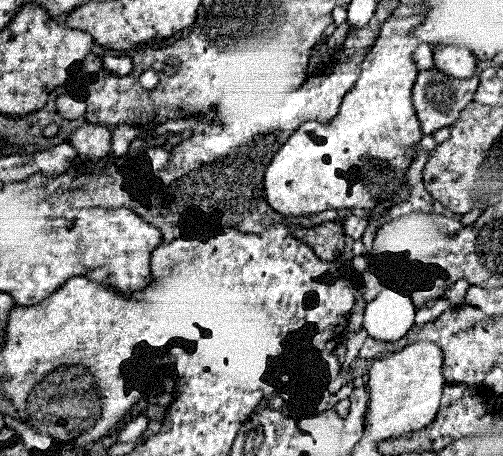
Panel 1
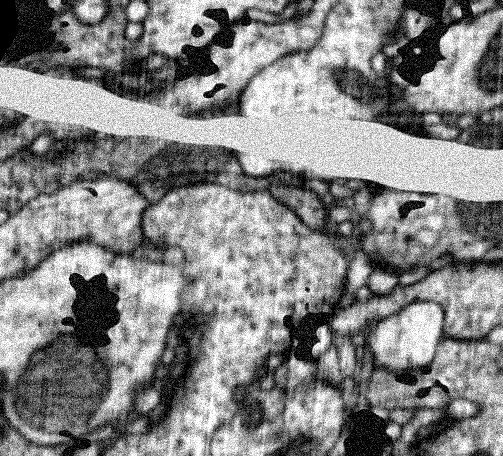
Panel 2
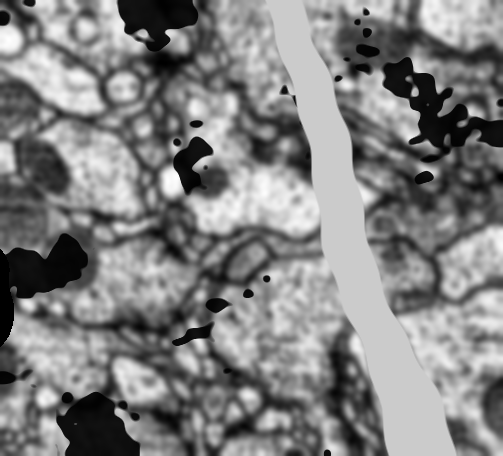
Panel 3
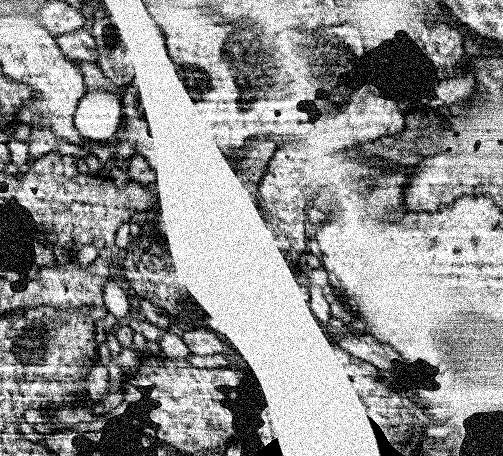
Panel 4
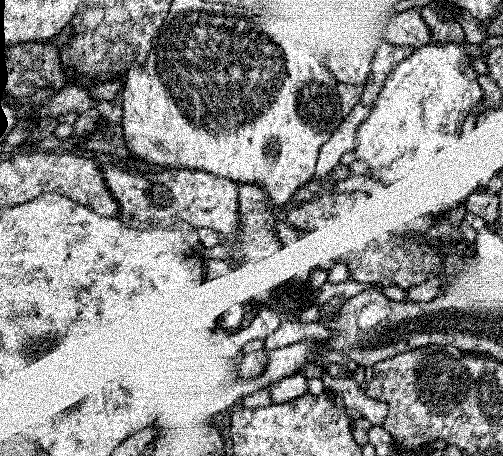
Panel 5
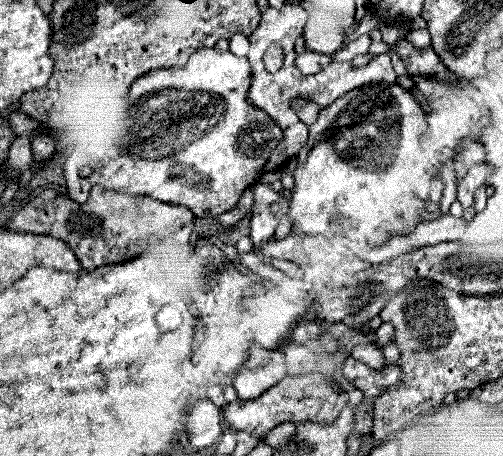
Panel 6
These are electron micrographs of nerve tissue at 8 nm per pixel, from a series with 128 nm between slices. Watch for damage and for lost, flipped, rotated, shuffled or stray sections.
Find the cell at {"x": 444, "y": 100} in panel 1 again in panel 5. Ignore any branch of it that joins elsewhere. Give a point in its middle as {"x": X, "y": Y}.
{"x": 386, "y": 59}

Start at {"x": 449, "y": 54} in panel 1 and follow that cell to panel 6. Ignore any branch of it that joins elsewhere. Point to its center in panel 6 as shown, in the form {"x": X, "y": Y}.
{"x": 323, "y": 35}

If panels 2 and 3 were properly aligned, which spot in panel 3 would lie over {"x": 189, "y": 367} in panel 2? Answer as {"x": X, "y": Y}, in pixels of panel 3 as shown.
{"x": 354, "y": 418}

